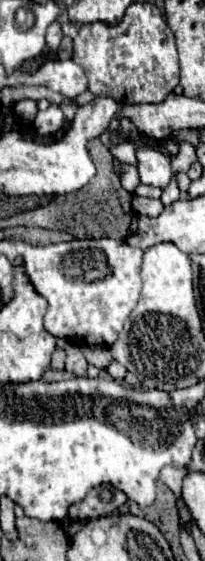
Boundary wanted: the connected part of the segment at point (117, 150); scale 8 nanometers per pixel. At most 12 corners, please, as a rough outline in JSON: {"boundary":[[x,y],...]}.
{"boundary":[[110,129],[100,141],[112,151],[116,159],[128,165],[136,165],[134,145],[124,141],[114,145],[110,141]]}

